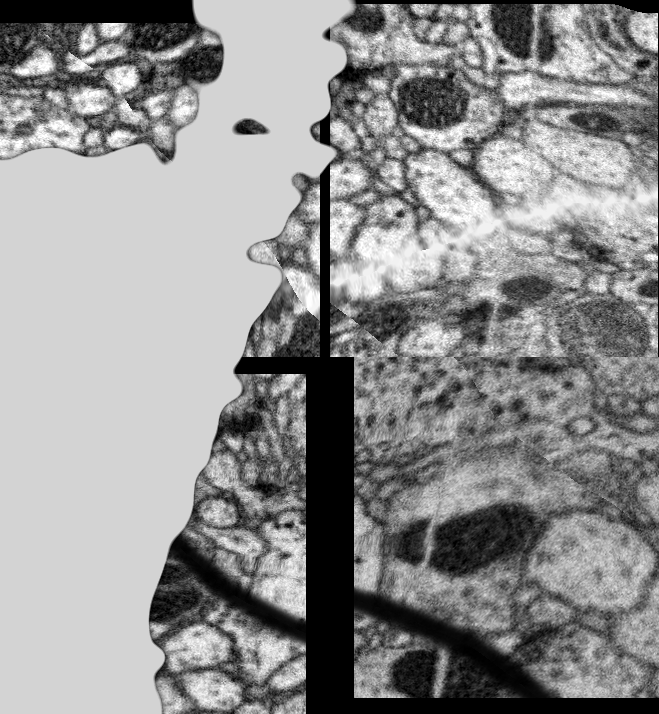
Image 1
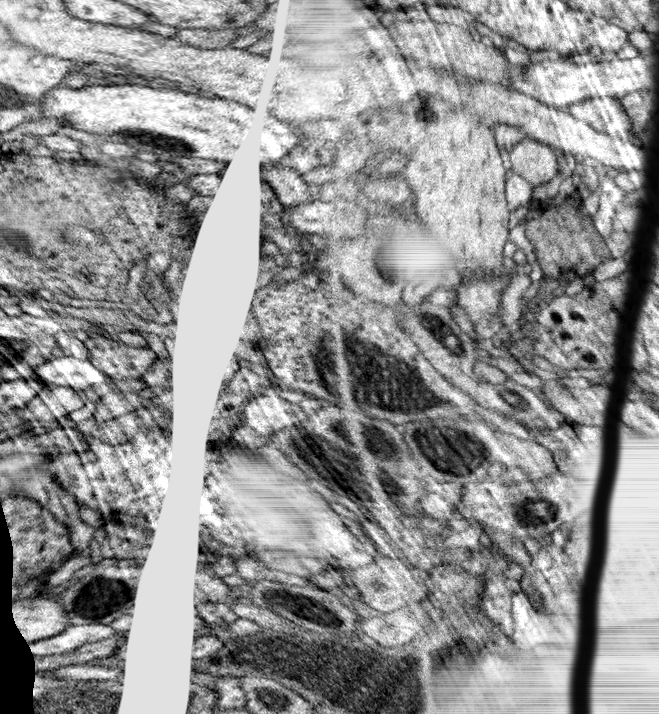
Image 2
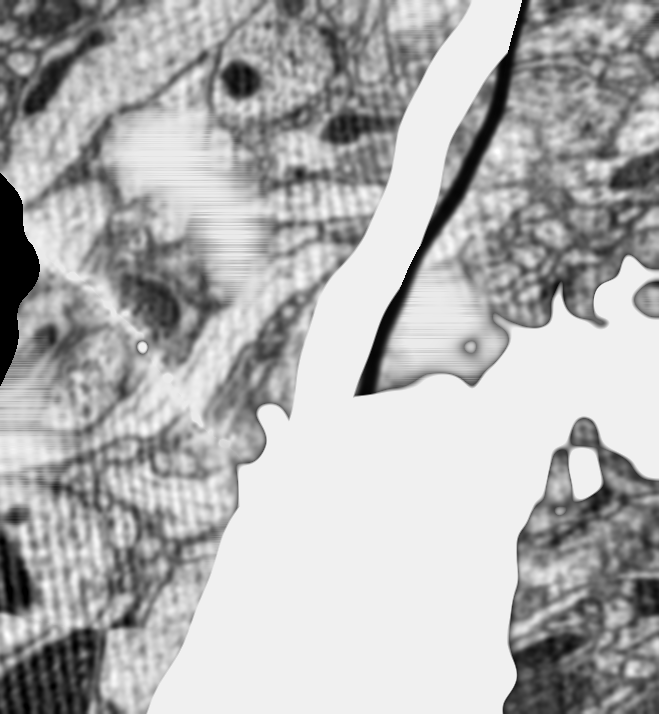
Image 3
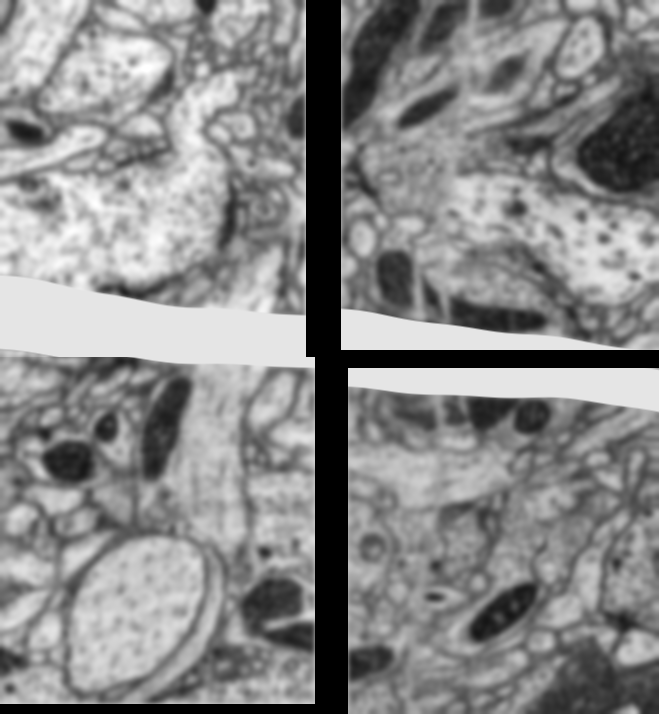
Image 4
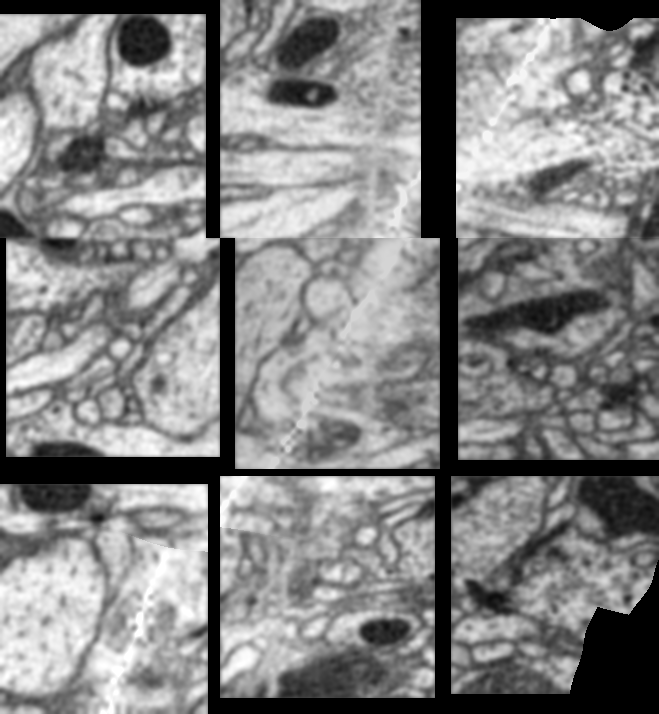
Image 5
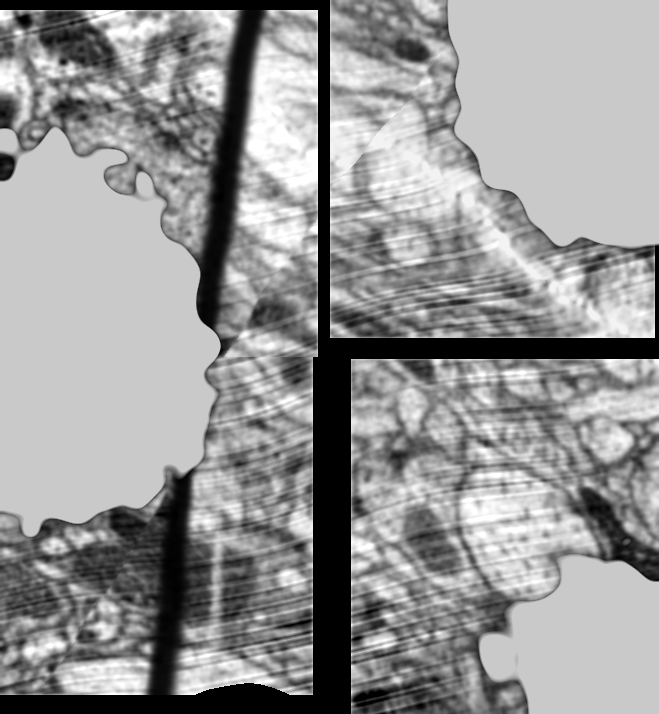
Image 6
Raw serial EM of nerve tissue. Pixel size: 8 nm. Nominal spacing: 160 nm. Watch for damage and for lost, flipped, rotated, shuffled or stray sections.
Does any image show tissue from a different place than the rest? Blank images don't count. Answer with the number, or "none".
1

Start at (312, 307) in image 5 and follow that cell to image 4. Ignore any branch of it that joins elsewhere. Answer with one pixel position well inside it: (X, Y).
(361, 237)

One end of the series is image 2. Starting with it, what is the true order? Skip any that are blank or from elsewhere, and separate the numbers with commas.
2, 6, 3, 5, 4

